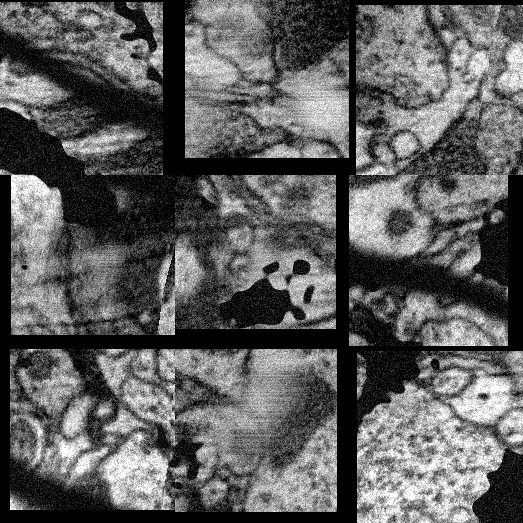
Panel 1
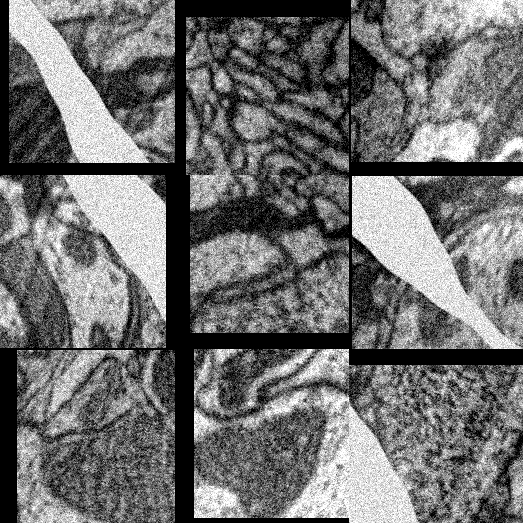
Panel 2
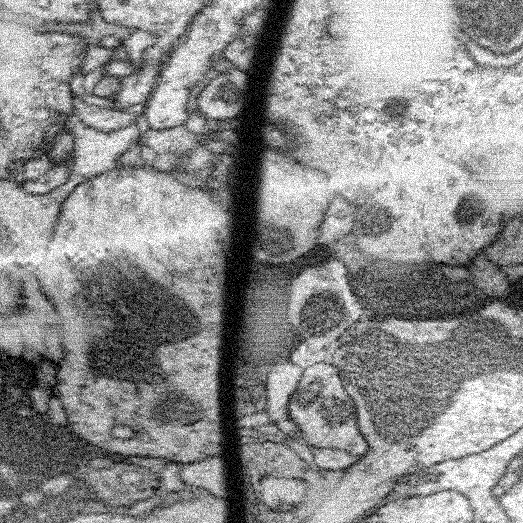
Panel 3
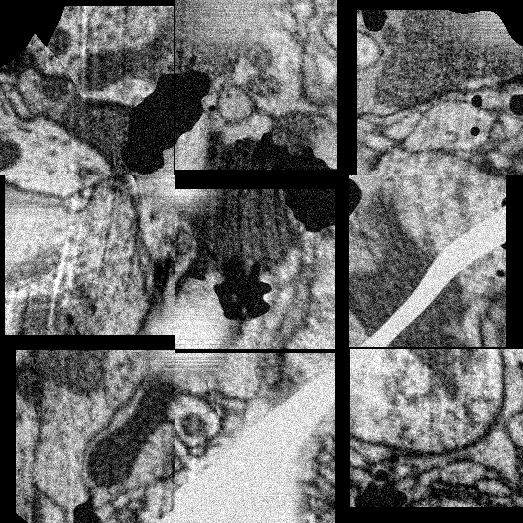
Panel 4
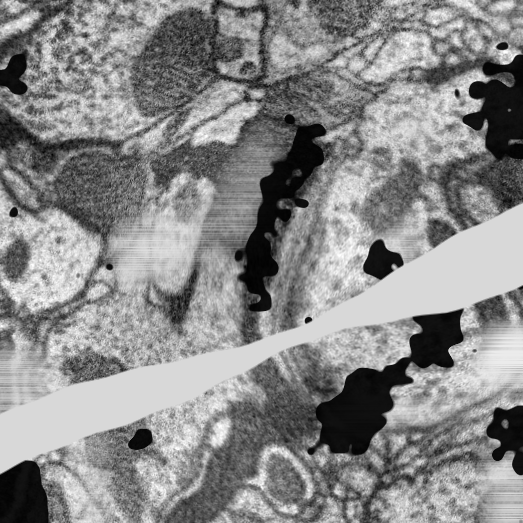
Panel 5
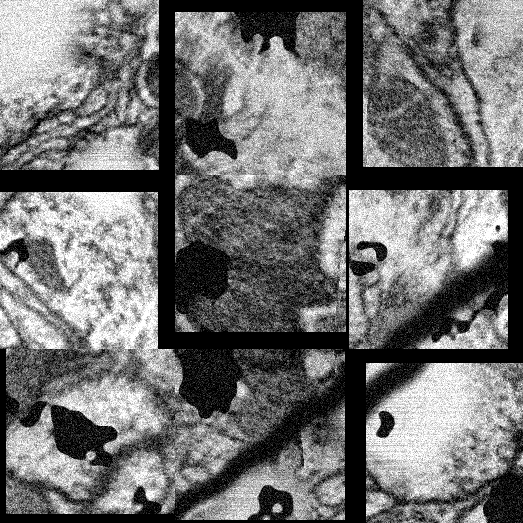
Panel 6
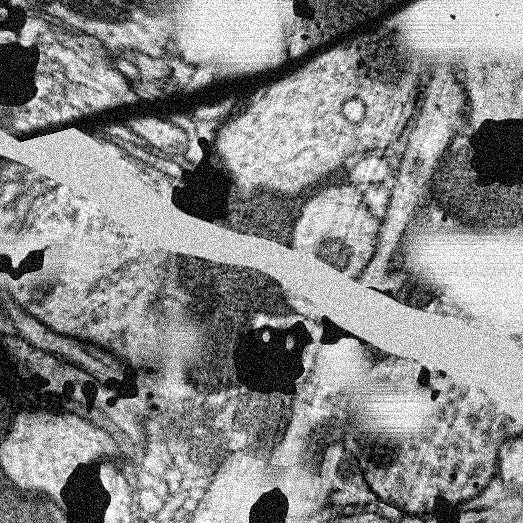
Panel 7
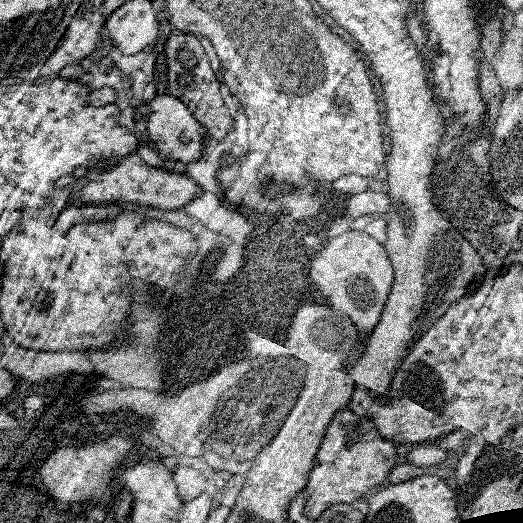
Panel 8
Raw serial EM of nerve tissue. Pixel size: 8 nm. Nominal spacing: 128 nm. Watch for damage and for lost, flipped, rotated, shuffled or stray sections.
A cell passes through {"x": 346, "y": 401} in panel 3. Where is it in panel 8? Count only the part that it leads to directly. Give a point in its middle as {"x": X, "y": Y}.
{"x": 350, "y": 459}

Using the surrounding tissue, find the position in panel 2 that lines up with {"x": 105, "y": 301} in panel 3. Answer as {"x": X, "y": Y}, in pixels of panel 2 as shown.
{"x": 265, "y": 448}

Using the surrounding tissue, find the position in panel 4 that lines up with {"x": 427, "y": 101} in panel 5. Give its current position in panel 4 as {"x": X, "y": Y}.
{"x": 430, "y": 177}

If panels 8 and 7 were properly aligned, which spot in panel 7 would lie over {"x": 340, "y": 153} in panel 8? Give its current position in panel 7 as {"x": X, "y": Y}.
{"x": 361, "y": 106}

